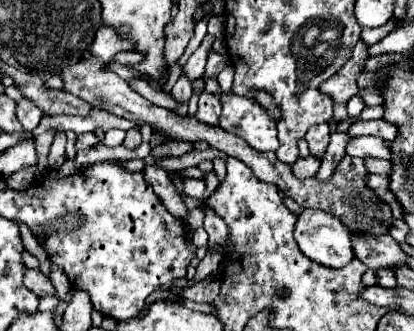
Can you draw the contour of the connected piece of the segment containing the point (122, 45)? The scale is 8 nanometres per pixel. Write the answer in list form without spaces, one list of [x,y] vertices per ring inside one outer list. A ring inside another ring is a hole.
[[[103,25],[96,31],[94,42],[90,46],[90,52],[109,63],[114,56],[123,51],[132,51],[134,40],[121,40],[110,26]]]

